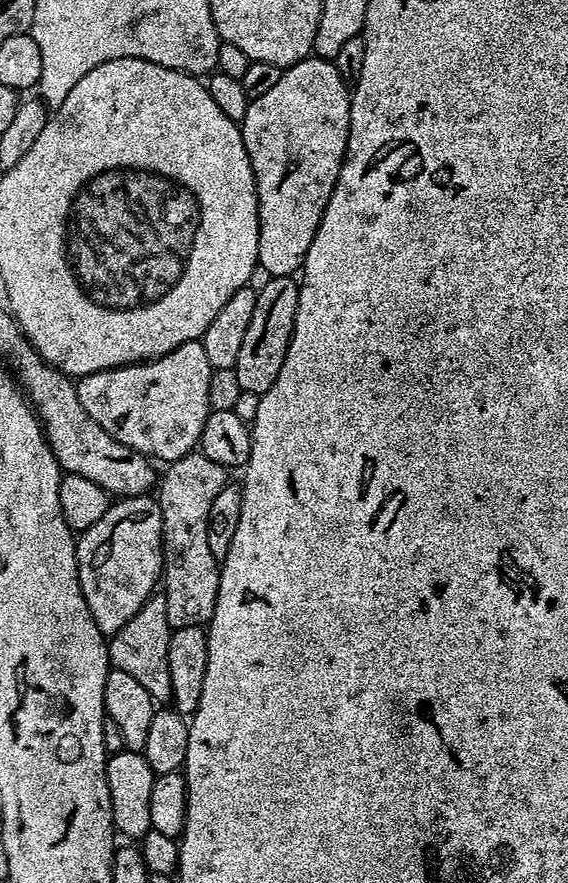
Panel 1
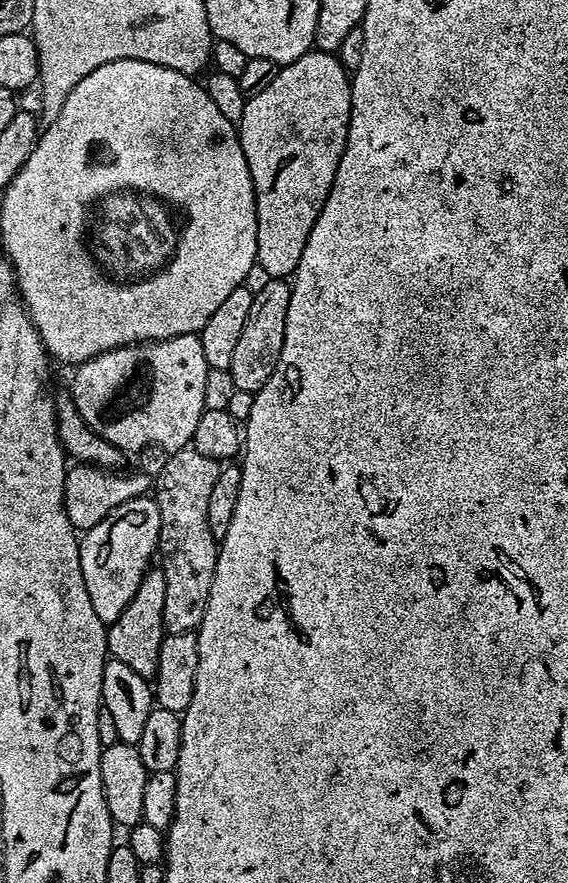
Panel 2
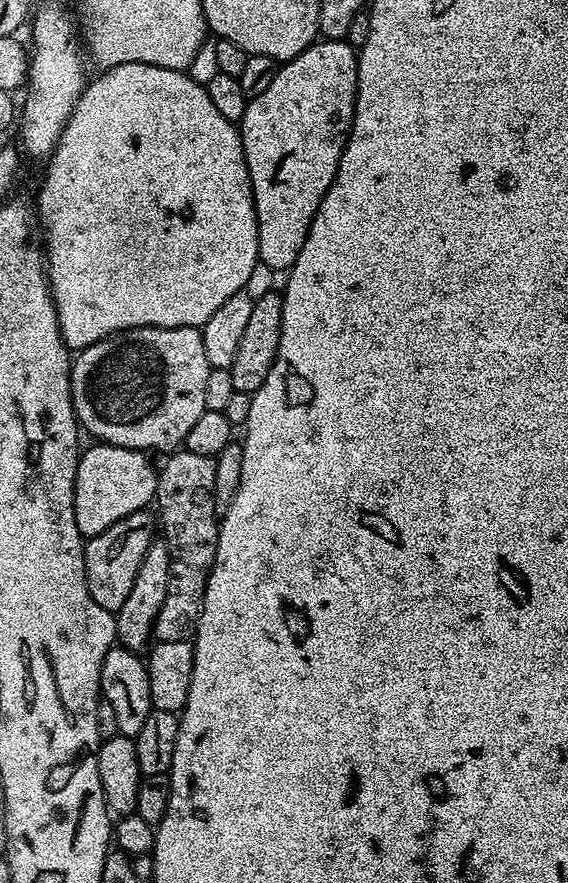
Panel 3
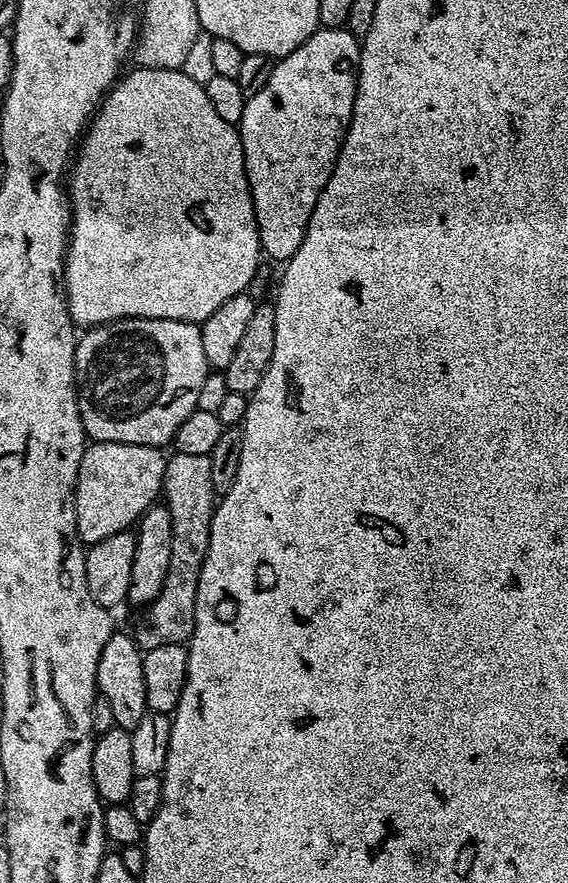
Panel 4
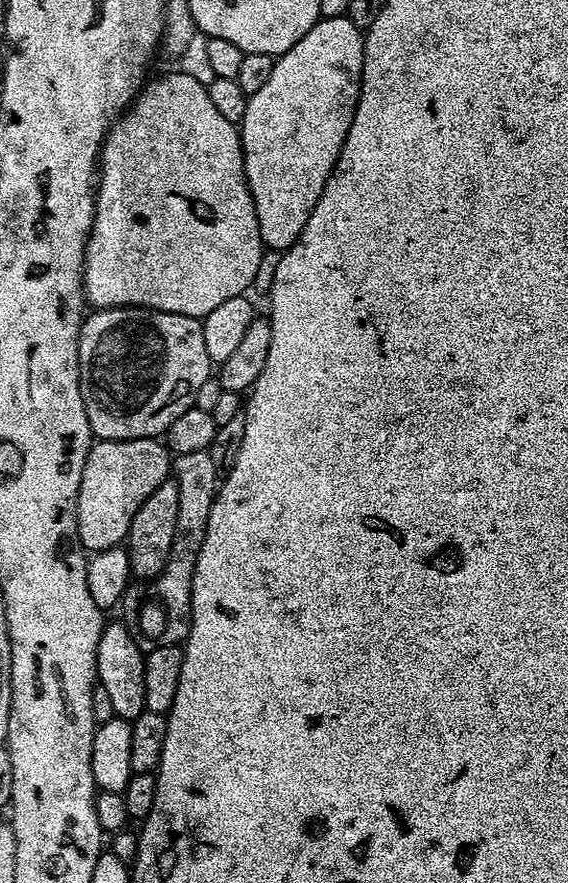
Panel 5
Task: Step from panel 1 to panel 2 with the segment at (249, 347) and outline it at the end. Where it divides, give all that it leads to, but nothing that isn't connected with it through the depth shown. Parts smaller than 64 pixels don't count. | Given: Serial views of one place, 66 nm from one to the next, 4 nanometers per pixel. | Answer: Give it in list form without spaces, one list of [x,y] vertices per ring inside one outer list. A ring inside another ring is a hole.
[[[268,278],[265,284],[255,289],[250,306],[250,318],[246,318],[246,326],[238,338],[238,346],[234,350],[234,359],[230,362],[228,372],[234,378],[237,392],[250,392],[255,394],[266,386],[270,374],[280,361],[282,342],[286,338],[288,319],[286,310],[290,310],[290,294],[292,285],[284,278]]]

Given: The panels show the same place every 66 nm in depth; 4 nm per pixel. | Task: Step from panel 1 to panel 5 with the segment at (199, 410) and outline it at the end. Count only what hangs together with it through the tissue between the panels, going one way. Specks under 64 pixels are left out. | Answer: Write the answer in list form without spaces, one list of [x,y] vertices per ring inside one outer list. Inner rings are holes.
[[[97,308],[89,311],[84,317],[84,323],[80,325],[78,358],[82,402],[86,406],[86,418],[90,422],[90,430],[96,440],[150,440],[163,437],[168,431],[170,422],[174,422],[174,418],[180,417],[181,414],[186,414],[186,410],[195,405],[202,382],[209,380],[214,372],[212,359],[206,354],[206,341],[202,339],[201,321],[195,316],[154,312],[150,308]]]

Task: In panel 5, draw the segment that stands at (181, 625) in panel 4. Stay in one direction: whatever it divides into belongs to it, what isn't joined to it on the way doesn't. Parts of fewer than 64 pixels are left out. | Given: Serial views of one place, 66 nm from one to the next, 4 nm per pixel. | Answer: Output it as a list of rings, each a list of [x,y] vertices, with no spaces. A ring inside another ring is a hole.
[[[208,452],[182,454],[174,460],[174,479],[178,486],[178,526],[170,550],[170,558],[159,576],[155,577],[155,599],[166,614],[166,628],[160,640],[165,644],[179,645],[188,639],[192,629],[192,587],[194,586],[194,566],[206,538],[206,526],[210,522],[210,510],[222,483],[222,473],[214,466],[214,458]]]

